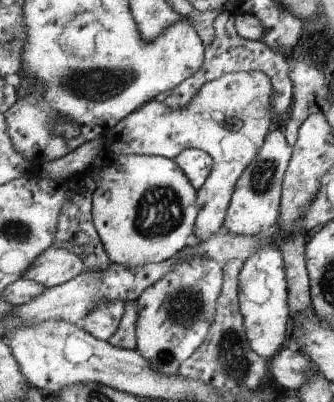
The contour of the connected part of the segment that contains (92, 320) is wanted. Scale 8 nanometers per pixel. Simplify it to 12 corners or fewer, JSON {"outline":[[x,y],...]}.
{"outline":[[124,300],[98,304],[81,324],[109,340],[126,314]]}

